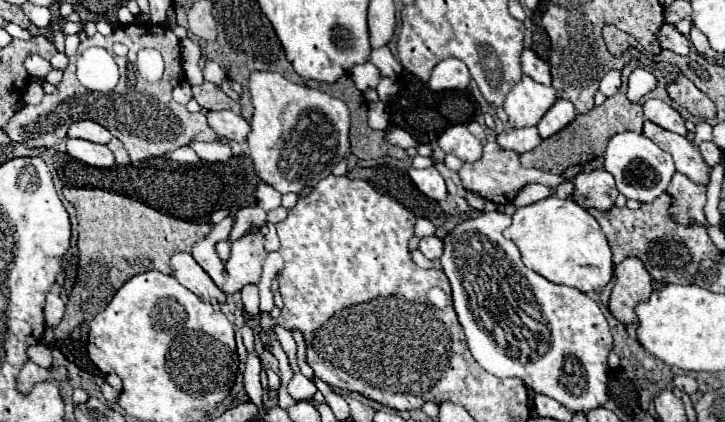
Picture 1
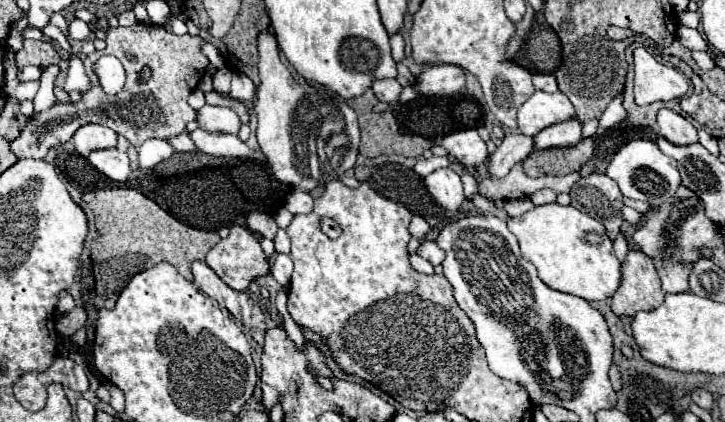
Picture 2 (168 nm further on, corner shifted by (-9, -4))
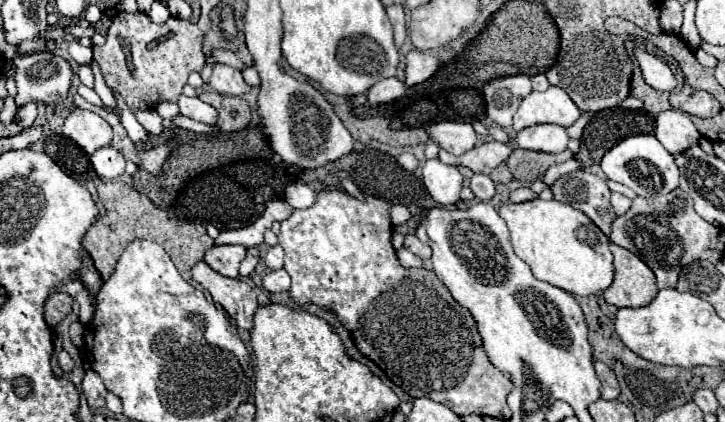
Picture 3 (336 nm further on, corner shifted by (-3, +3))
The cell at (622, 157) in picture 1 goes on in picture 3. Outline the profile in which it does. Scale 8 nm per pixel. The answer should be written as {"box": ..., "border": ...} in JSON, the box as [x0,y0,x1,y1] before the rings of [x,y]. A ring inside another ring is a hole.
{"box":[600,135,680,197],"border":[[[632,135],[624,139],[602,157],[600,167],[608,175],[608,179],[630,187],[638,197],[666,195],[678,187],[680,177],[674,157],[662,147],[662,143],[654,135]]]}

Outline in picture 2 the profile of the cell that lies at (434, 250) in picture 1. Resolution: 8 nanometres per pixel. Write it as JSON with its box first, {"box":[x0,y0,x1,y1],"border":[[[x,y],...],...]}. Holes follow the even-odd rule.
{"box":[418,240,444,266],"border":[[[424,240],[422,242],[422,246],[418,248],[418,254],[422,256],[422,258],[426,258],[428,262],[432,262],[434,266],[438,266],[442,260],[444,260],[444,250],[436,244],[436,242],[428,242],[428,240]]]}

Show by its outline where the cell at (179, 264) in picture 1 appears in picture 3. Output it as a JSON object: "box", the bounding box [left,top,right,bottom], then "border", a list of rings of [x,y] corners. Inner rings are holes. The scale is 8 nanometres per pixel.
{"box":[192,261,258,329],"border":[[[204,261],[194,265],[192,279],[198,281],[212,295],[214,303],[224,307],[224,311],[236,321],[238,327],[252,329],[258,301],[254,289],[248,283],[244,283],[242,279],[230,279],[220,275]]]}

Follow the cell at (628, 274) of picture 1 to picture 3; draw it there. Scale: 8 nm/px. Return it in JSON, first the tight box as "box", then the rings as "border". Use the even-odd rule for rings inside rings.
{"box":[604,243,656,307],"border":[[[610,243],[614,255],[614,281],[604,291],[604,299],[616,307],[644,307],[656,293],[656,277],[652,269],[632,255],[628,249]]]}

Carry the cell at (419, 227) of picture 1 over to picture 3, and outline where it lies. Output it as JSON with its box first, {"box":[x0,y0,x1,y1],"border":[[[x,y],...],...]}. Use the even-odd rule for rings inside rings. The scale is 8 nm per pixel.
{"box":[390,205,410,225],"border":[[[392,205],[390,207],[390,219],[394,225],[400,225],[400,223],[406,223],[410,219],[410,211],[406,205]]]}

